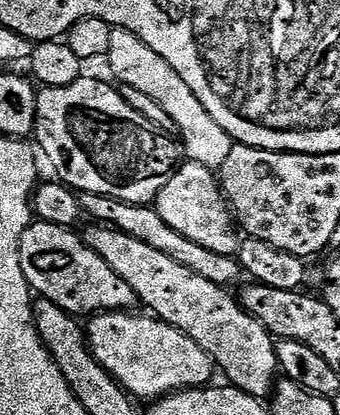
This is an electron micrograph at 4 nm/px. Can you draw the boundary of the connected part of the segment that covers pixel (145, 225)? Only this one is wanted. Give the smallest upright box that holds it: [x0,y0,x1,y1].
[78,194,244,288]

